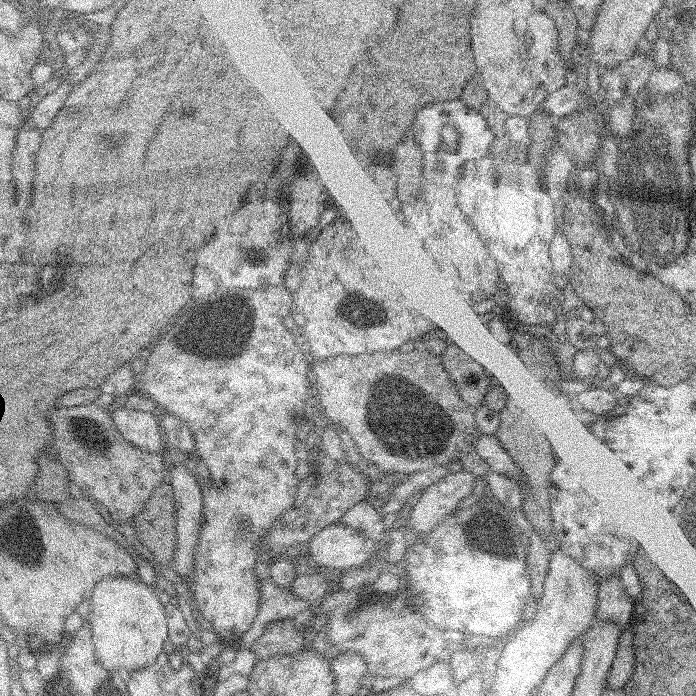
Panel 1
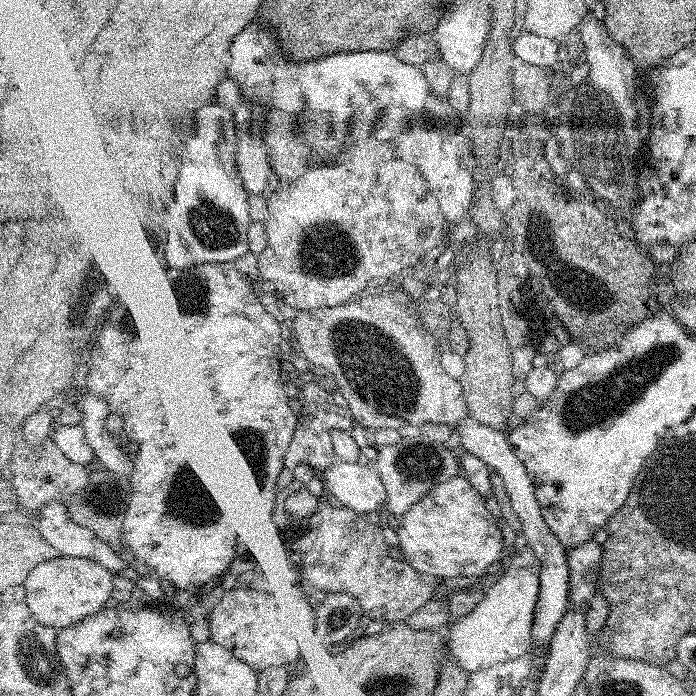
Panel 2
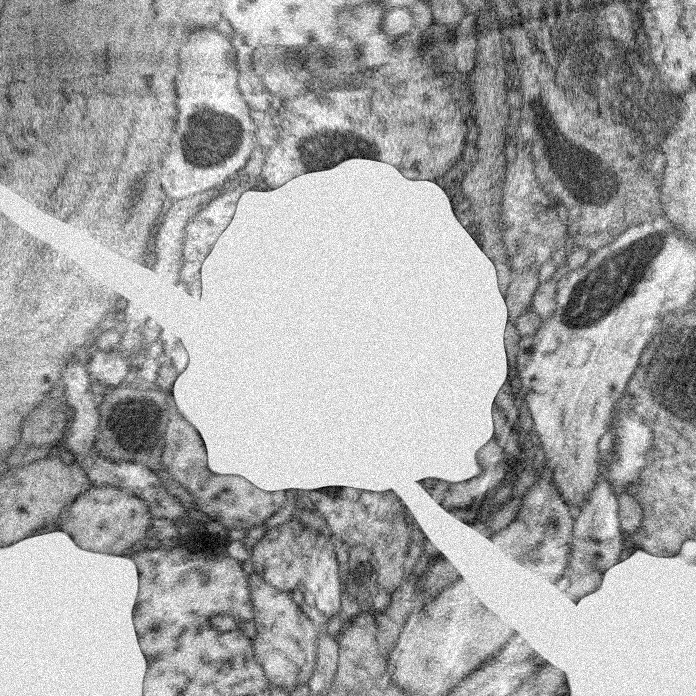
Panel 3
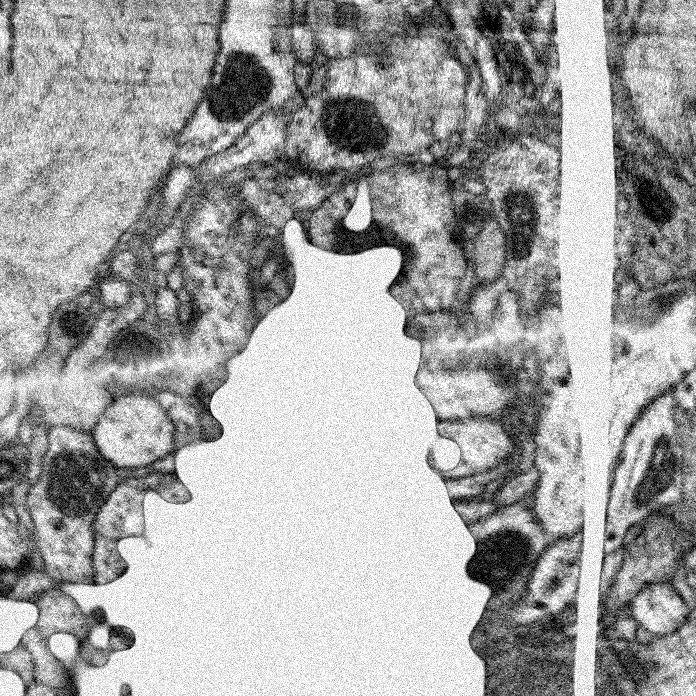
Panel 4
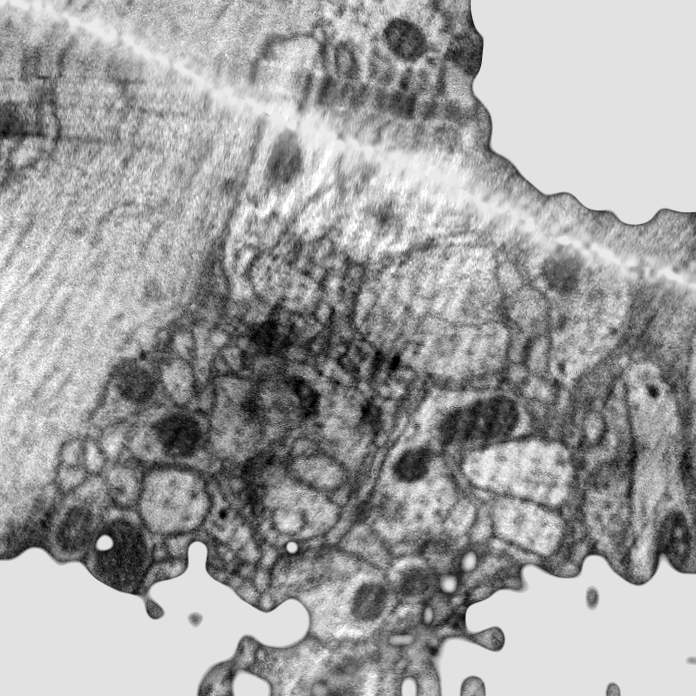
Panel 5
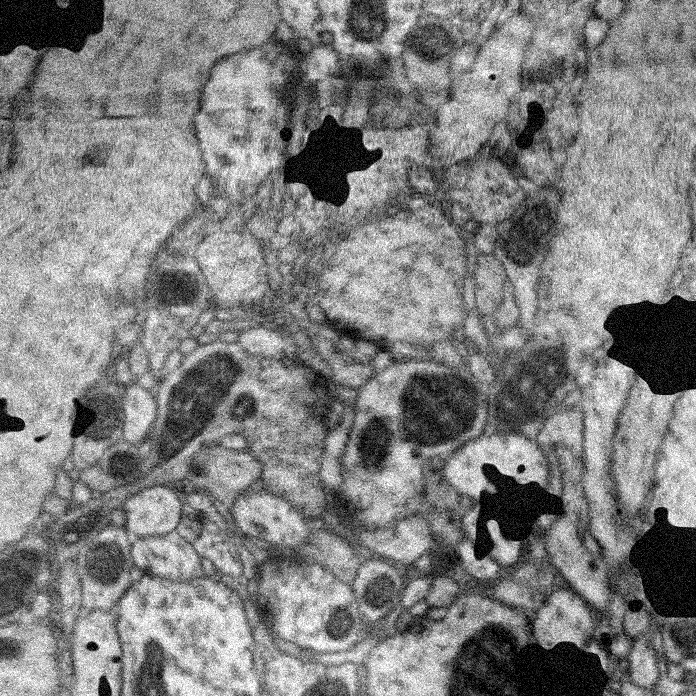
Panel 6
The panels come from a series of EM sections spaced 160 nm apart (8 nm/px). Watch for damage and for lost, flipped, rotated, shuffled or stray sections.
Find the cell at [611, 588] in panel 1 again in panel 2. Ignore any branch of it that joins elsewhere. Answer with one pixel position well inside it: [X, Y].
[586, 561]

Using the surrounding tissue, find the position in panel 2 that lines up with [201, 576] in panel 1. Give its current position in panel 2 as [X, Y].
[151, 538]

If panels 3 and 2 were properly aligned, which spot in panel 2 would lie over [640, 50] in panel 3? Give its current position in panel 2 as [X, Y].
[652, 175]

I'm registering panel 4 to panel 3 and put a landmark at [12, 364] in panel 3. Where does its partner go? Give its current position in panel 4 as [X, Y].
[23, 270]

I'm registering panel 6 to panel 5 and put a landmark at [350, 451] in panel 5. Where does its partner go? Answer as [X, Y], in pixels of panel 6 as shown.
[292, 444]

